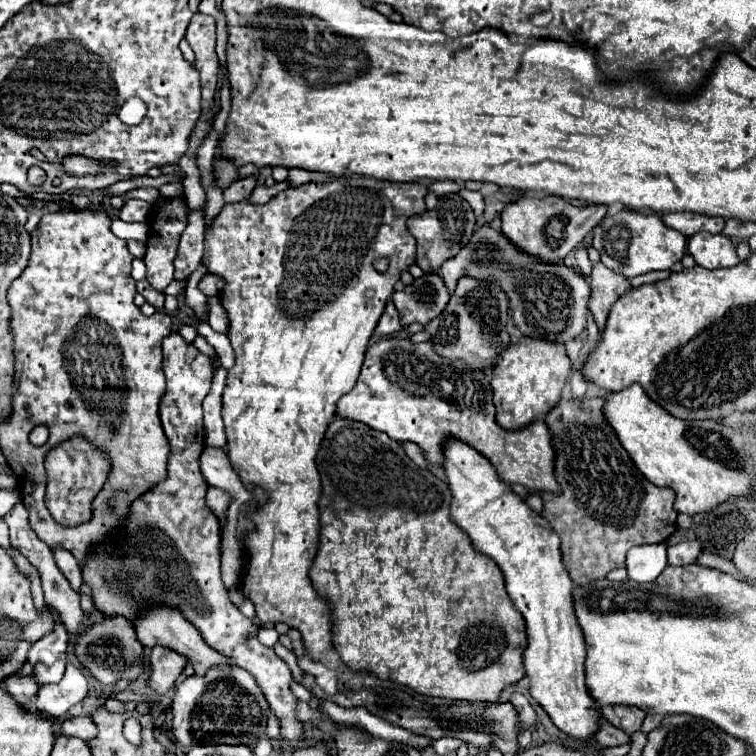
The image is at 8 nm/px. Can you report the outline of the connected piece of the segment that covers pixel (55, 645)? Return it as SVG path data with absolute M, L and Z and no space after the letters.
M51 609L51 613L55 617L53 633L35 641L35 645L29 649L29 655L27 655L27 661L33 665L33 677L37 679L39 687L61 681L65 663L67 663L69 637L57 617L57 611Z

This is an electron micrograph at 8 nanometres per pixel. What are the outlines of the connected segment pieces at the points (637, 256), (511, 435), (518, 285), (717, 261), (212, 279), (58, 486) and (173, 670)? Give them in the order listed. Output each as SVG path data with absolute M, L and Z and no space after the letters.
M621 211L615 217L601 221L593 229L593 235L593 247L601 253L601 263L627 279L647 271L671 269L685 255L687 243L679 231L665 227L657 213L645 215L637 211Z
M381 339L365 353L365 363L357 385L339 399L337 415L367 423L377 431L385 431L395 441L417 443L425 459L441 465L441 443L445 437L457 437L477 447L507 483L525 485L531 491L561 493L555 479L553 435L543 419L537 419L521 431L505 431L495 423L495 407L491 401L489 381L483 373L473 373L461 361L445 361L433 353L429 341L411 343L407 339Z
M477 225L469 243L465 247L461 247L461 251L457 253L457 257L447 259L441 269L439 269L447 289L453 293L457 279L463 275L471 275L475 279L491 279L495 283L499 283L499 289L507 295L509 301L509 311L511 311L511 319L513 325L525 335L525 337L533 337L533 339L543 339L543 341L553 341L553 343L567 343L575 337L579 337L585 327L587 327L587 303L591 297L591 283L585 275L581 275L575 267L567 267L565 263L545 263L539 257L533 257L525 251L521 251L517 245L513 245L507 235L503 235L501 231L495 231L491 225Z
M707 231L695 233L689 237L687 249L693 255L695 263L705 269L731 267L739 263L739 257L735 253L735 243L721 233L719 235Z
M207 273L207 275L199 281L199 291L201 291L203 295L207 295L207 297L213 297L213 295L219 295L219 293L221 293L223 285L225 285L225 283L221 281L221 277Z
M73 435L65 439L61 445L55 445L45 457L45 471L47 471L47 491L45 503L57 523L83 523L89 521L91 515L91 501L95 493L103 489L105 477L109 477L111 457L95 443L87 441L81 435Z
M153 647L151 651L151 669L147 677L147 687L155 691L157 695L165 695L173 689L177 677L183 673L187 661L179 655L173 653L171 649Z

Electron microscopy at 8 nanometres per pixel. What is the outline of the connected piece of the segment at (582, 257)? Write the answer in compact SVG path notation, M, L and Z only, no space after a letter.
M579 247L579 249L577 249L577 267L579 267L579 269L581 269L581 273L585 273L585 275L589 275L589 273L591 273L593 263L589 261L587 247Z

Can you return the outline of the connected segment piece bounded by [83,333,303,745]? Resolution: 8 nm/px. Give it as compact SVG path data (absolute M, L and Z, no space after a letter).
M171 333L163 339L162 355L167 387L161 408L159 408L159 415L164 433L171 445L167 477L165 481L159 481L155 487L151 487L147 493L143 493L139 499L131 503L129 513L123 519L123 531L119 537L105 539L91 547L83 563L83 581L91 587L93 603L97 611L103 613L103 617L119 615L135 623L141 611L153 605L173 607L181 611L185 619L197 627L197 631L203 635L209 647L231 657L237 667L247 669L257 679L257 685L263 689L269 701L269 707L279 717L281 735L289 739L293 745L297 745L303 739L303 723L295 717L297 697L289 689L293 681L291 671L273 653L273 649L259 643L257 627L229 601L227 589L223 587L223 581L221 581L221 525L219 525L219 519L205 505L205 493L209 485L205 483L199 471L199 455L201 455L201 449L205 447L201 403L211 389L213 361L207 355L203 355L193 343L187 343L179 333Z

